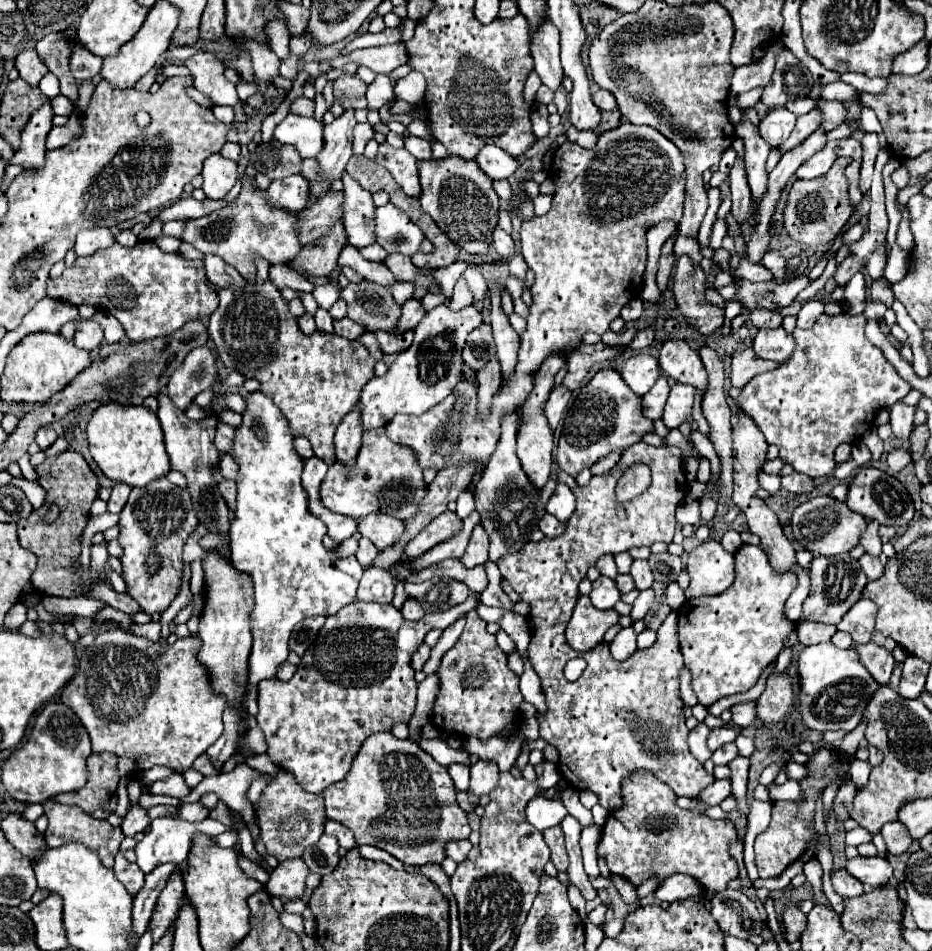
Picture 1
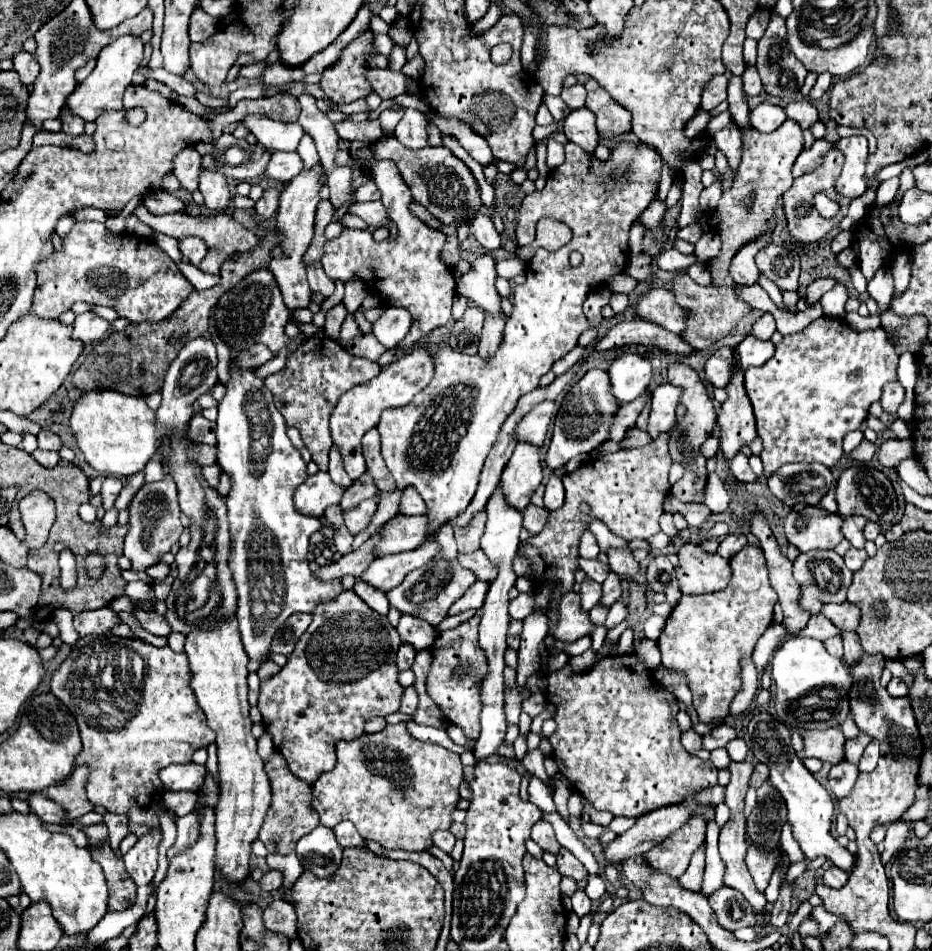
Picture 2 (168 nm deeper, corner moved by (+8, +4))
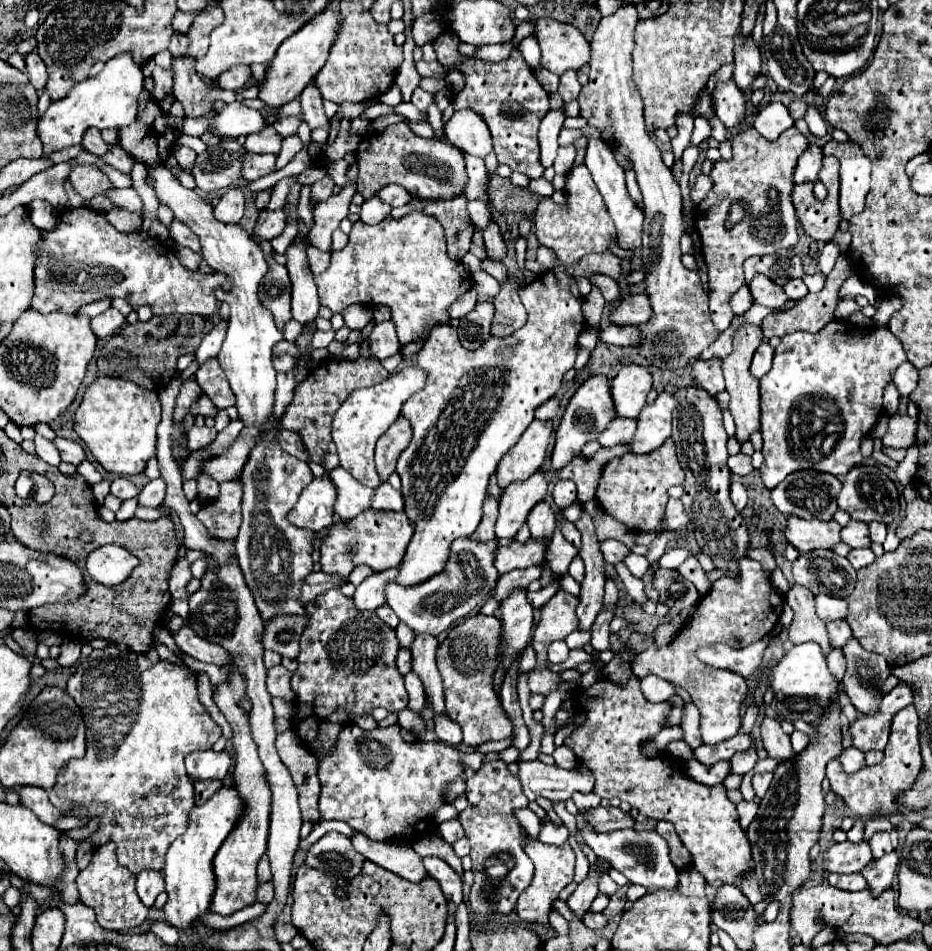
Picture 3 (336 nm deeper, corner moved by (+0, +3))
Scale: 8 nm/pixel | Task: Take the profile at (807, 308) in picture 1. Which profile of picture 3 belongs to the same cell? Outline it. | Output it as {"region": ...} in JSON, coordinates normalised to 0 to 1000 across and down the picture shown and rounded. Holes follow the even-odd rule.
{"region":[[[848,293],[848,295],[841,300],[841,306],[843,306],[845,314],[854,314],[854,317],[858,317],[858,314],[867,308],[867,304],[865,304],[865,300],[863,300],[861,293]]]}

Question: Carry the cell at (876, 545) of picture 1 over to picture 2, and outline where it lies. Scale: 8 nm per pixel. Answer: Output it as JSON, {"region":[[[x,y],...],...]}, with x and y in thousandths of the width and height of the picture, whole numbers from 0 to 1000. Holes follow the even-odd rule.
{"region":[[[921,543],[906,545],[903,549],[903,562],[916,576],[927,576],[927,570],[929,570],[925,562],[927,551],[929,551],[929,545],[921,545]]]}

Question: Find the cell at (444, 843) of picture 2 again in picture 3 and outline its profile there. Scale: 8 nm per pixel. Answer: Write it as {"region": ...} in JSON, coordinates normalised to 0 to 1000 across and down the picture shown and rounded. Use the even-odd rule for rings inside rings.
{"region":[[[491,861],[489,863],[476,863],[476,865],[470,868],[470,872],[472,872],[474,882],[483,889],[487,889],[494,880],[498,880],[498,874],[496,874],[496,868],[494,868]]]}

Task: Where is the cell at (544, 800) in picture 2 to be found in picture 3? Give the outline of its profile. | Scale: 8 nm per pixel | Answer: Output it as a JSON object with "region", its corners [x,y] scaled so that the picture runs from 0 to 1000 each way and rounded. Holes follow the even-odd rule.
{"region":[[[624,868],[622,878],[627,886],[646,903],[650,903],[659,914],[670,918],[676,928],[693,933],[695,939],[717,935],[723,937],[730,931],[727,916],[723,914],[719,901],[717,901],[717,889],[704,874],[655,874],[655,876],[639,876],[635,870]]]}

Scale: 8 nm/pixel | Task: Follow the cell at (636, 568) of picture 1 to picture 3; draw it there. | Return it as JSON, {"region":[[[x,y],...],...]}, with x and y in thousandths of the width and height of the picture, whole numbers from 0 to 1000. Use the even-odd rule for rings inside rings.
{"region":[[[661,567],[646,569],[646,571],[644,571],[644,577],[646,577],[646,581],[648,581],[650,592],[657,592],[657,594],[667,592],[670,586],[676,584],[676,577],[674,577],[672,573],[667,573],[665,569],[661,569]]]}

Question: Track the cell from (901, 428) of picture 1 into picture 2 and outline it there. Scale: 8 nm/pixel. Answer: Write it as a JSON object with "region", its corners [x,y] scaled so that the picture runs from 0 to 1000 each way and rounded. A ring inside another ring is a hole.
{"region":[[[953,402],[948,408],[946,408],[946,429],[948,433],[953,435],[961,435],[964,433],[964,427],[968,425],[970,421],[970,408],[966,402]]]}

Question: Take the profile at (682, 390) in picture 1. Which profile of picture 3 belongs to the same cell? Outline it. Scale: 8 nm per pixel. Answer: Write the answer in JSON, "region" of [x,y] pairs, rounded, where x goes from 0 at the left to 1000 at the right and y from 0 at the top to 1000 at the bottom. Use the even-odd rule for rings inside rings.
{"region":[[[708,413],[702,426],[693,426],[685,436],[685,451],[676,466],[678,476],[697,476],[719,460],[721,432],[727,426],[723,413]]]}

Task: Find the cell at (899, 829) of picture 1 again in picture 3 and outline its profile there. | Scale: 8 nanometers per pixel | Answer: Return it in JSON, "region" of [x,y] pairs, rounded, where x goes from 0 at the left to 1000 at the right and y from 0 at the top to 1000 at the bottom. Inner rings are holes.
{"region":[[[942,874],[942,876],[938,876],[938,880],[936,880],[931,886],[933,886],[933,891],[936,891],[936,899],[938,899],[938,903],[944,903],[946,899],[951,899],[951,897],[957,895],[955,876],[951,876],[951,874]]]}

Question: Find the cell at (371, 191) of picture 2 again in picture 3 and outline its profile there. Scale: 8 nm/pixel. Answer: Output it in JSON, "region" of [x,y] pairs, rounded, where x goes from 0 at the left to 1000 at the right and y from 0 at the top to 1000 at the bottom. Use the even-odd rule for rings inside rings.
{"region":[[[414,195],[414,197],[410,197],[406,203],[403,203],[412,213],[416,213],[418,218],[431,218],[431,216],[436,216],[442,207],[440,207],[440,203],[433,199],[433,197],[429,197],[429,195]]]}

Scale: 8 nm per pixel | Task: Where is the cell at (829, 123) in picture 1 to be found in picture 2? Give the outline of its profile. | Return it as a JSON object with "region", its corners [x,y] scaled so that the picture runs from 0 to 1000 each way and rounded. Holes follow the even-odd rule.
{"region":[[[867,105],[848,107],[845,111],[841,111],[841,118],[848,126],[858,130],[861,135],[869,135],[878,126],[878,116]]]}

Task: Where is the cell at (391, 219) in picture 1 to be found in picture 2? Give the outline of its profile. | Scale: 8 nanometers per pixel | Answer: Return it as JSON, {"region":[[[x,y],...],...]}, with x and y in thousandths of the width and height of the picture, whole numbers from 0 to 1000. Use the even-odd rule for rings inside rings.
{"region":[[[408,210],[403,212],[388,212],[388,215],[380,215],[373,219],[373,225],[380,225],[380,227],[386,227],[395,238],[401,238],[401,240],[408,240],[412,236],[412,231],[416,229],[412,217]]]}

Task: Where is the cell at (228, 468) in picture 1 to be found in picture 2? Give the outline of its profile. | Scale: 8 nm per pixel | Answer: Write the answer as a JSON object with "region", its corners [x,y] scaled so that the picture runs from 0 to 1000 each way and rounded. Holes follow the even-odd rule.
{"region":[[[227,488],[227,490],[217,492],[217,501],[221,503],[221,507],[223,507],[227,513],[232,513],[232,511],[234,511],[234,503],[236,503],[236,492],[234,492],[234,488]]]}

